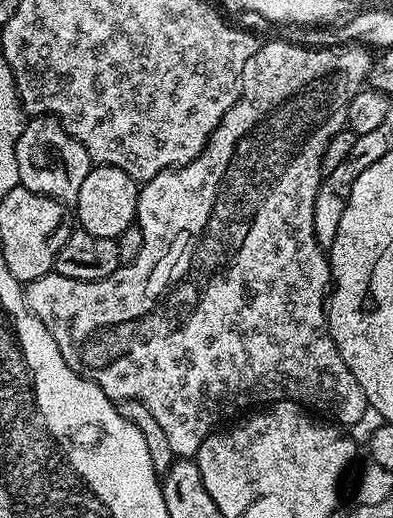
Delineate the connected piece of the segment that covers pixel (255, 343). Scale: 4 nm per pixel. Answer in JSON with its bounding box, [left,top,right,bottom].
[26,38,369,458]

